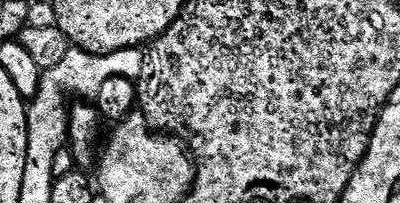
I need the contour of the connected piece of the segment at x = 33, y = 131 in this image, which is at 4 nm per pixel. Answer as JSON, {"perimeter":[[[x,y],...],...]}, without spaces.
{"perimeter":[[[72,46],[69,54],[65,54],[59,65],[46,69],[41,78],[41,86],[37,94],[27,104],[27,159],[50,162],[68,143],[68,113],[67,96],[80,92],[80,97],[94,98],[101,90],[106,79],[115,76],[129,77],[137,80],[143,74],[142,63],[145,54],[142,49],[127,48],[125,51],[110,55],[97,55],[92,52],[82,52]]]}

